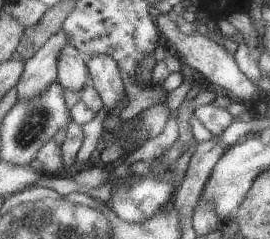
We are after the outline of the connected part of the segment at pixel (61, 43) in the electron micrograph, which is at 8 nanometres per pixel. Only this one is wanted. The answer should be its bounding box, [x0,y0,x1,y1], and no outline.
[16,30,68,100]

